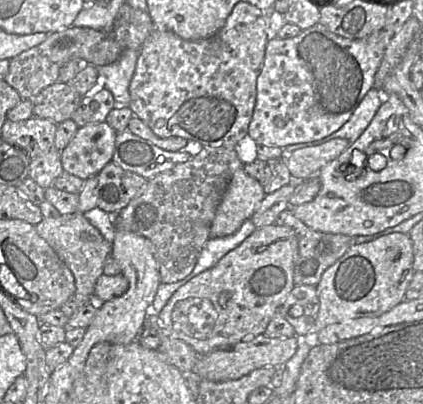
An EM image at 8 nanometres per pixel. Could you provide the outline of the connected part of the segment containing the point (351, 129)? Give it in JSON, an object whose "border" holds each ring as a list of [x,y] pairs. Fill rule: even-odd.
{"border":[[[372,87],[364,96],[349,120],[334,133],[310,142],[303,143],[304,148],[315,147],[335,138],[343,138],[351,144],[356,141],[371,123],[378,109],[383,103],[382,93]]]}

